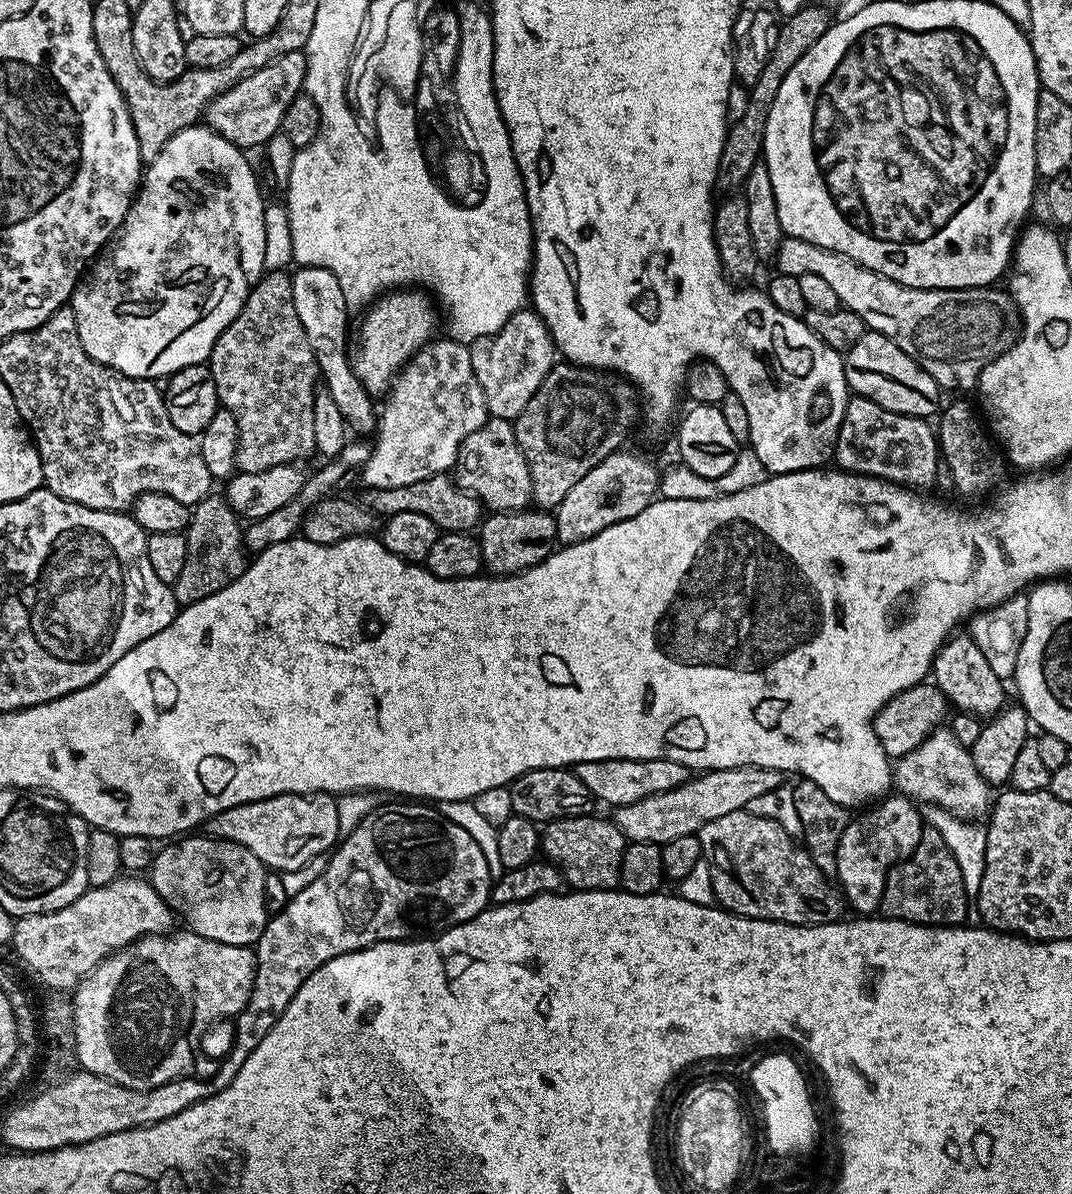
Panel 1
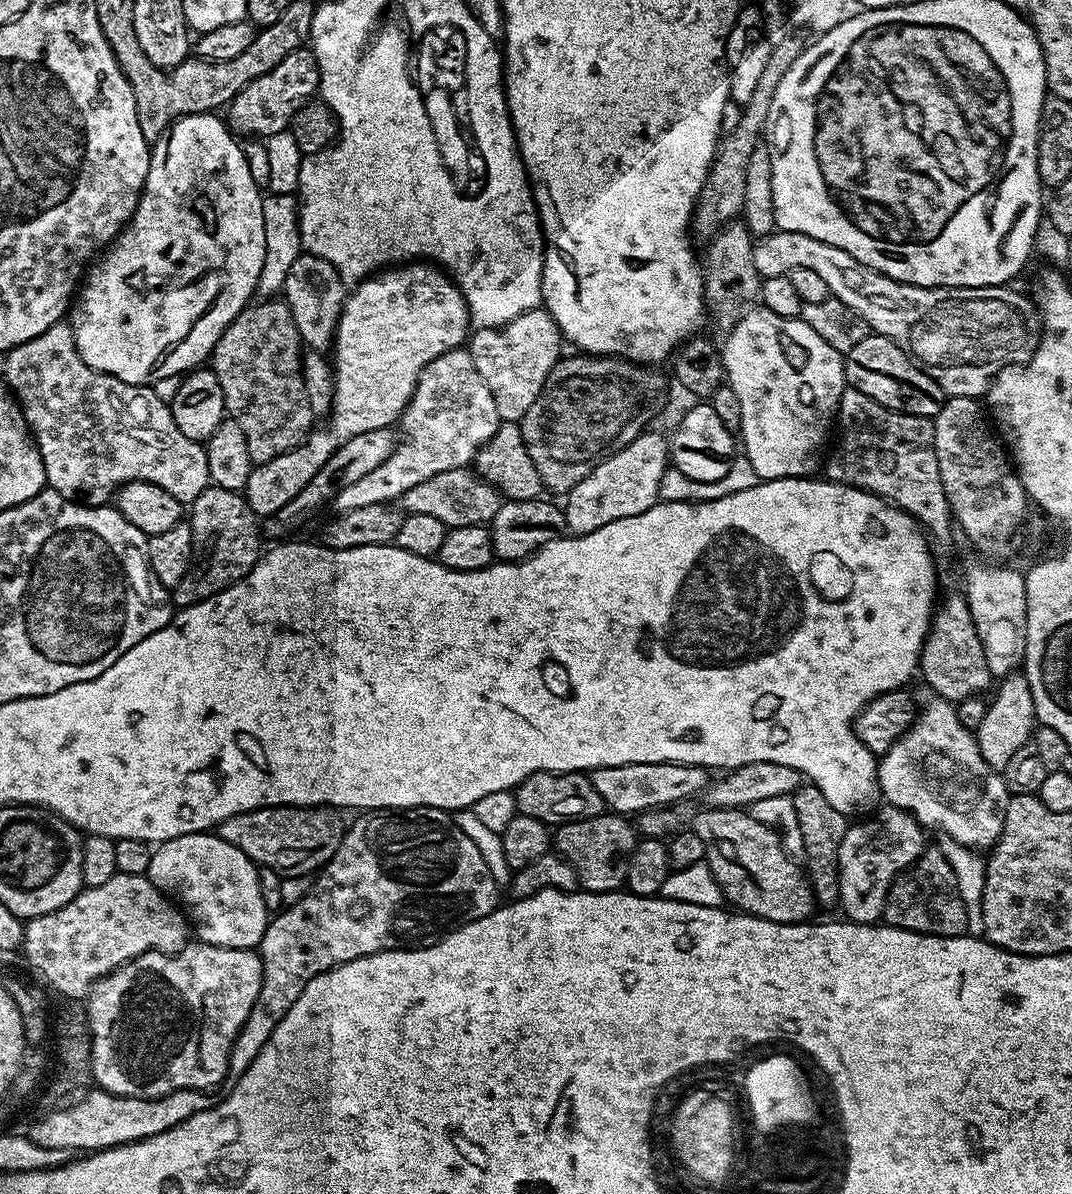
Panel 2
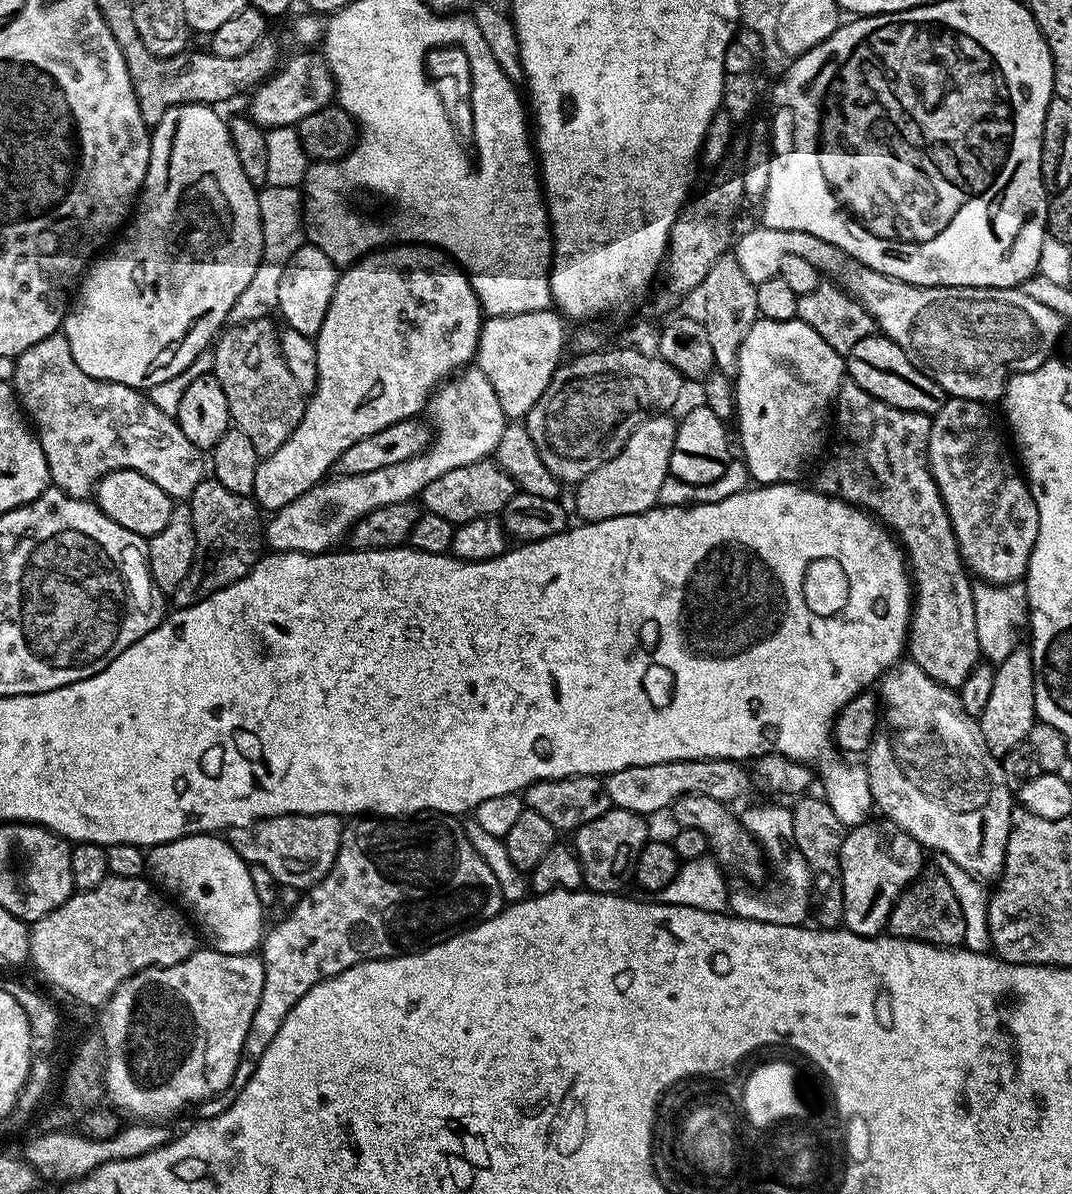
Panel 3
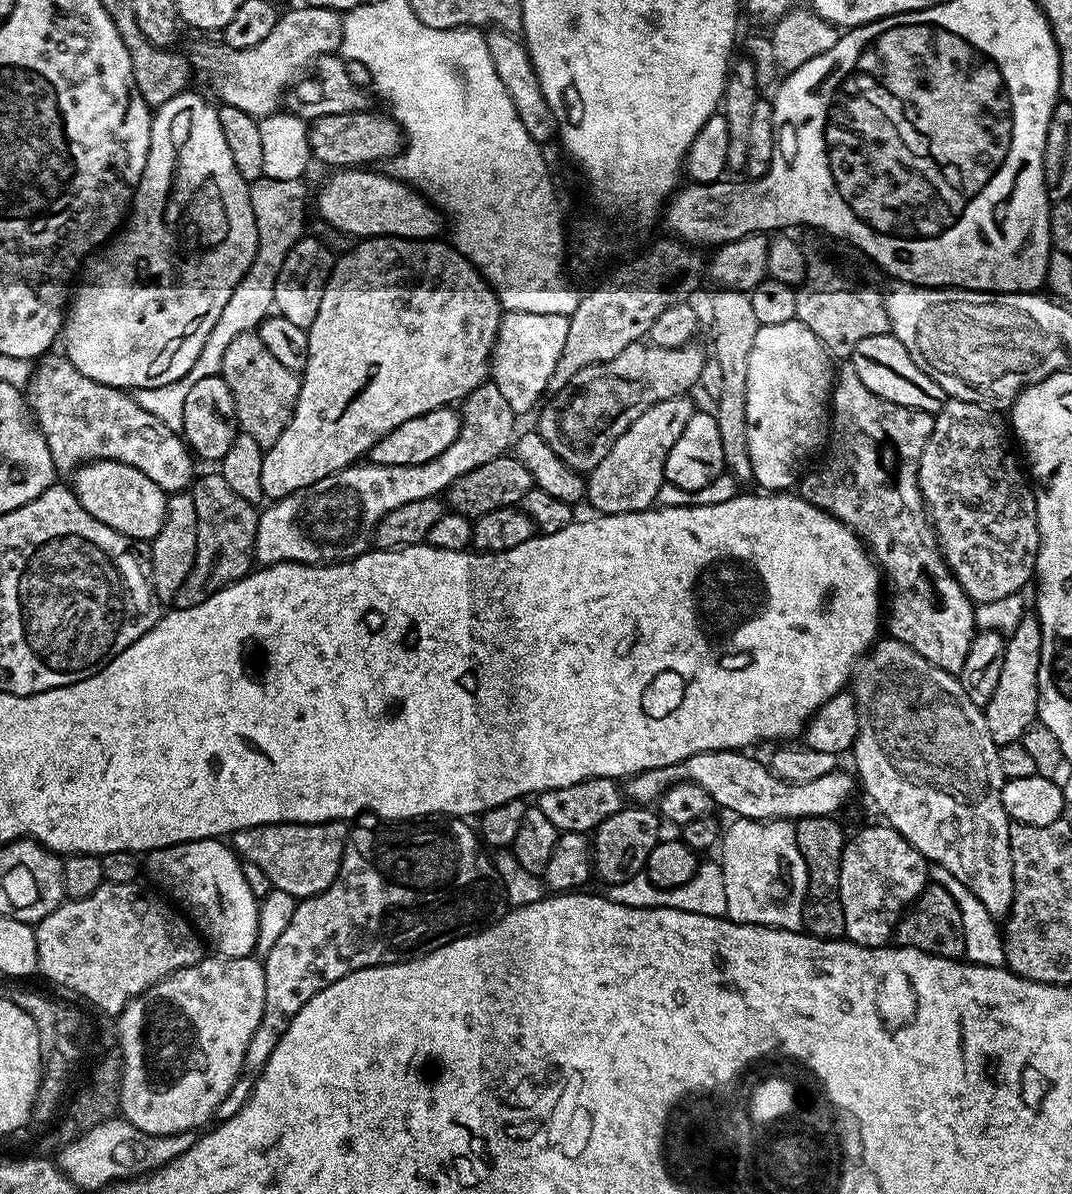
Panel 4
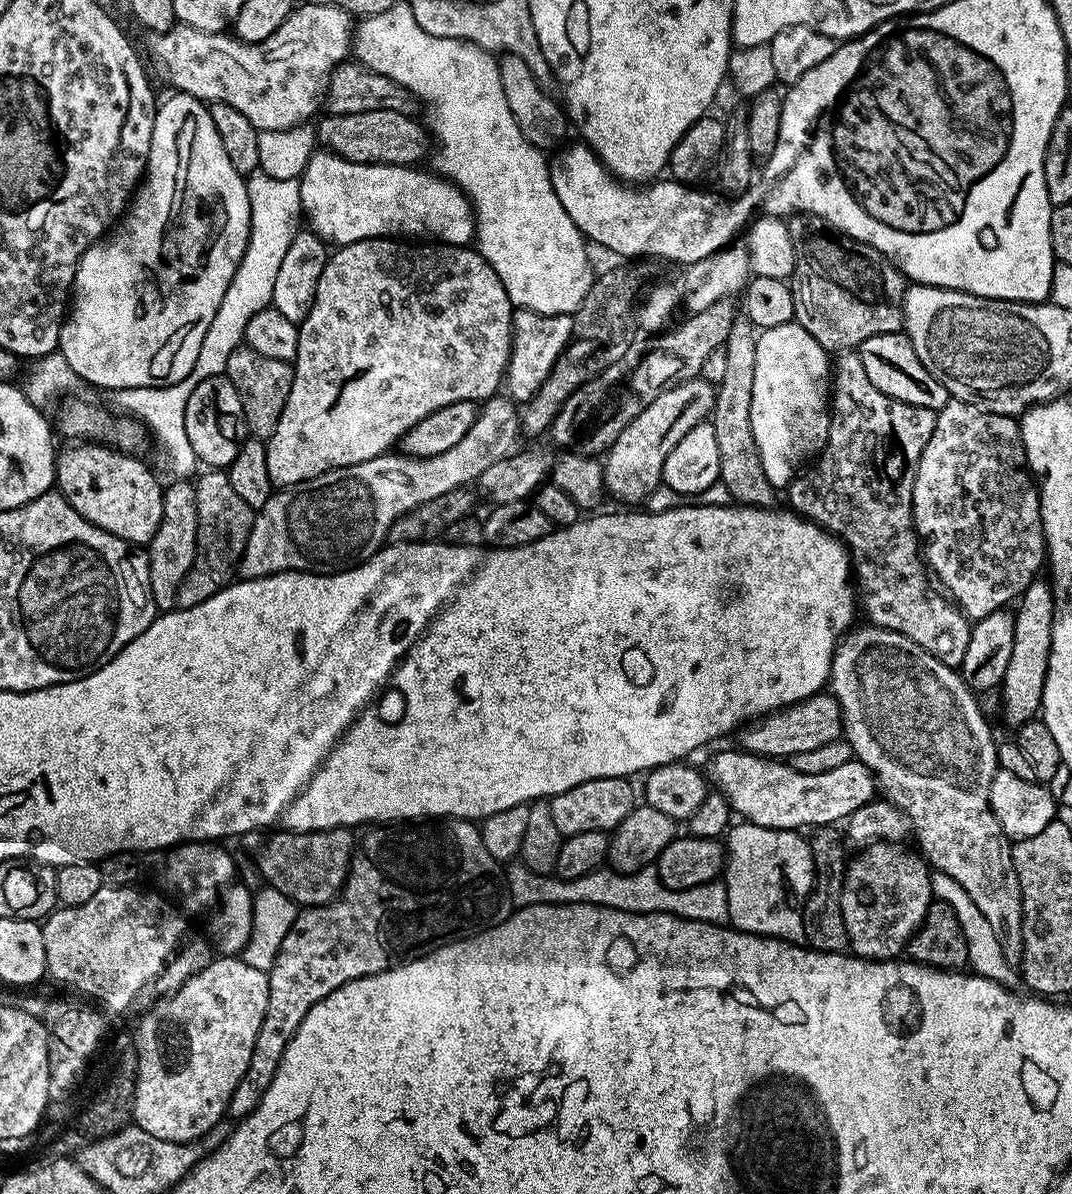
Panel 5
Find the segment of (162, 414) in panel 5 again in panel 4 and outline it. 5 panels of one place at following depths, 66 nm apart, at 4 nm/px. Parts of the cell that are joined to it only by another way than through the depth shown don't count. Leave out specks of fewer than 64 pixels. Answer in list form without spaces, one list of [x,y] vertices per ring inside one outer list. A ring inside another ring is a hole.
[[[263,176],[261,180],[251,181],[248,193],[252,199],[254,218],[258,226],[258,250],[256,260],[250,266],[250,270],[238,282],[234,294],[230,294],[230,302],[226,302],[222,315],[218,322],[214,322],[214,330],[206,337],[206,343],[202,345],[202,354],[190,366],[190,370],[178,382],[170,382],[166,386],[157,388],[138,388],[134,395],[138,406],[146,410],[146,414],[154,414],[158,422],[166,422],[170,430],[180,432],[183,429],[182,410],[186,410],[186,398],[190,390],[201,378],[210,378],[220,375],[222,357],[226,355],[226,349],[238,334],[259,329],[260,324],[273,311],[276,299],[274,298],[274,286],[278,282],[278,270],[282,262],[286,262],[286,254],[305,235],[304,228],[304,199],[308,196],[308,188],[303,179],[290,181],[287,179],[275,179]]]

